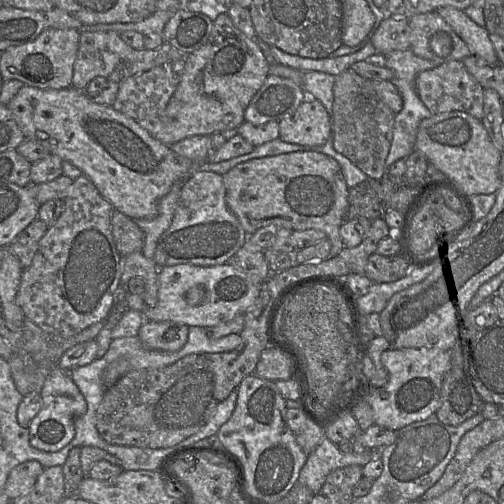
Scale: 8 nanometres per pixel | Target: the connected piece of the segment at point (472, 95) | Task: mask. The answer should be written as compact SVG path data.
M448 61L422 71L416 77L416 90L421 102L433 114L465 112L481 121L483 118L483 91L479 82L466 70L462 61Z

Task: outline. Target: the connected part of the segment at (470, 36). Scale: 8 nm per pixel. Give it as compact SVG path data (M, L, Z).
M442 7L435 11L468 46L471 55L488 65L498 65L498 58L485 27L477 25L464 11Z

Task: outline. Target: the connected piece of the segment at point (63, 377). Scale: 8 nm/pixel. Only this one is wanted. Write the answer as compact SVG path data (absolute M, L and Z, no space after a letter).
M56 367L47 377L41 392L42 406L28 426L30 444L42 451L56 452L75 436L75 421L87 410L87 403L70 373Z

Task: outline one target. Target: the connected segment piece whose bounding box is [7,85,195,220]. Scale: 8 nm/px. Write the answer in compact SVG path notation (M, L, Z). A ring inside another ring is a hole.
M24 85L7 104L25 140L34 140L79 168L115 210L133 220L152 218L158 203L179 181L185 181L195 164L176 154L112 106L95 103L74 87L39 89Z

